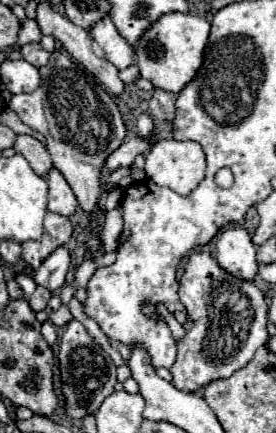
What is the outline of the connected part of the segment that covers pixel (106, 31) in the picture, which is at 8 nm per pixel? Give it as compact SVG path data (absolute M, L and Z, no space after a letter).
M103 18L91 26L91 36L97 40L97 44L105 50L105 56L111 64L115 64L119 70L125 70L133 64L135 52L123 40L123 36L117 32L115 24L109 18Z

